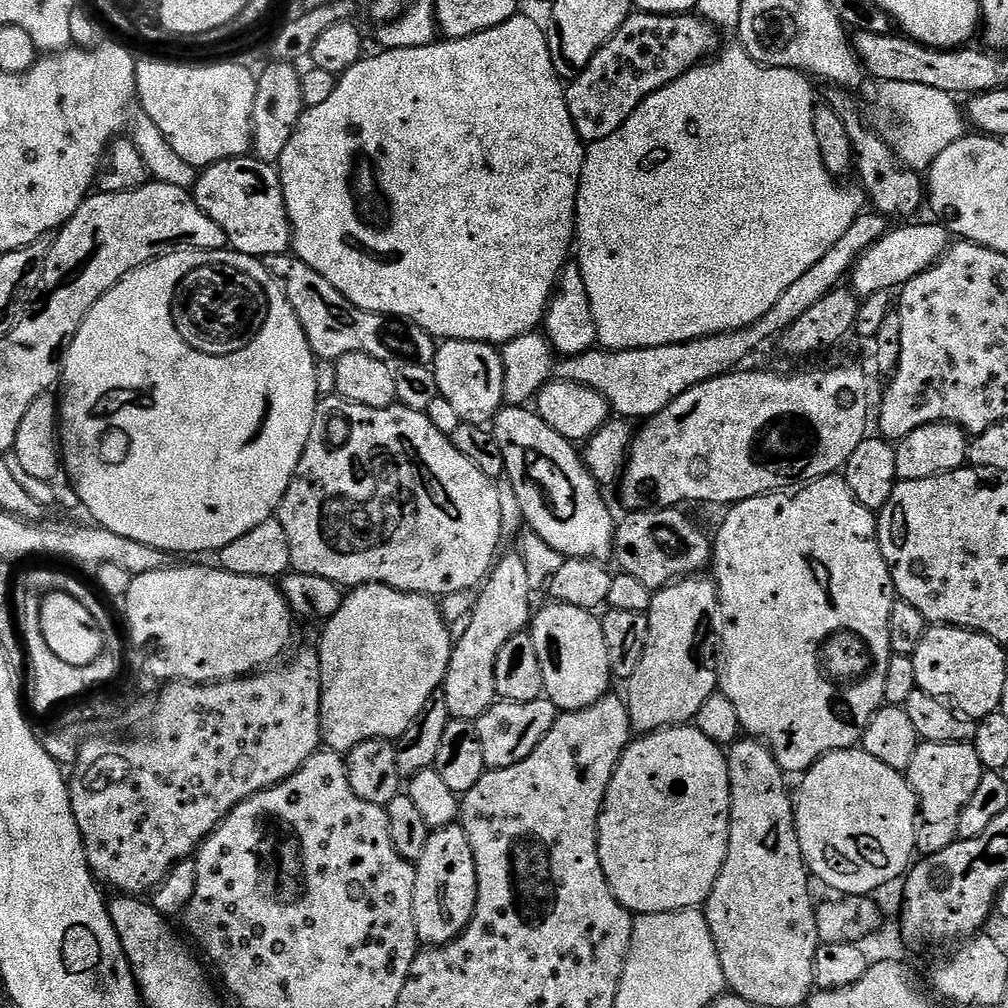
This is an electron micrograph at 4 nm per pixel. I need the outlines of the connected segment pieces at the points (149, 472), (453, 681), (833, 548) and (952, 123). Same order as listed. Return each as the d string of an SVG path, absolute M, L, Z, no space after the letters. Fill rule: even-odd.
M185 248L179 252L171 252L159 256L149 264L130 270L120 279L105 296L86 314L78 334L70 342L68 351L64 353L60 383L58 385L58 433L59 447L62 449L62 468L67 479L74 486L81 505L93 516L99 527L110 530L122 538L130 538L134 542L142 542L146 546L161 548L164 552L212 552L230 546L230 542L242 538L242 534L250 534L254 526L262 526L262 522L273 519L277 515L282 498L298 470L298 462L306 450L306 442L310 438L310 430L314 426L314 414L318 397L316 394L316 362L312 347L308 345L306 334L302 330L302 322L298 322L298 314L294 314L294 306L286 298L286 294L266 270L263 259L247 256L241 252L221 250L219 252L203 252L193 248ZM214 266L215 268L233 268L244 272L254 282L262 286L268 296L268 317L258 330L258 334L242 350L225 356L207 356L191 348L178 334L176 323L172 320L172 303L176 297L178 286L186 274L199 268Z
M505 551L492 566L488 579L480 585L476 605L471 613L471 625L463 637L453 643L450 666L442 685L442 694L453 720L477 721L486 710L497 703L494 686L494 662L498 662L498 650L506 646L510 638L529 627L534 615L529 575L521 553Z
M840 474L811 480L793 492L781 490L769 492L766 496L755 496L731 505L725 512L728 513L725 514L716 536L714 532L710 565L711 575L716 581L718 617L721 620L720 644L724 647L724 665L719 665L718 668L718 688L726 694L726 698L730 698L730 703L738 714L741 729L751 739L760 741L771 750L780 769L785 774L803 774L827 752L857 747L863 741L864 731L872 715L879 708L885 707L886 666L894 655L890 646L890 614L897 594L892 584L892 571L888 568L886 558L882 558L882 550L876 537L878 516L873 509L856 501L850 486Z
M890 82L879 85L880 96L884 99L883 135L898 153L898 160L903 167L913 170L931 168L934 158L946 150L954 142L958 142L966 134L966 116L958 105L957 97L946 94L942 90L934 90L931 86L918 86L915 82Z

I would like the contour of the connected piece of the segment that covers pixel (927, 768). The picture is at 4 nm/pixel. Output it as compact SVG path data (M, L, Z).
M921 742L916 745L916 753L914 758L910 758L910 766L906 775L912 789L916 791L918 801L919 824L916 829L916 850L921 857L938 854L938 850L946 850L946 846L950 846L958 839L958 818L962 816L966 802L970 802L985 771L986 769L980 764L975 743L930 744Z

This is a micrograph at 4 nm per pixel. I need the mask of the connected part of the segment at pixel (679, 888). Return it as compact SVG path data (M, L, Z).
M681 726L637 735L620 756L598 818L598 858L617 902L636 916L681 912L707 904L722 862L726 862L731 805L725 749L710 742L702 730Z

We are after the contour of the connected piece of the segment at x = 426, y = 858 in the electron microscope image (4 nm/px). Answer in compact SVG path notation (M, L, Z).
M459 823L435 829L422 858L415 861L414 926L421 945L448 944L464 933L476 909L476 867L470 842Z

